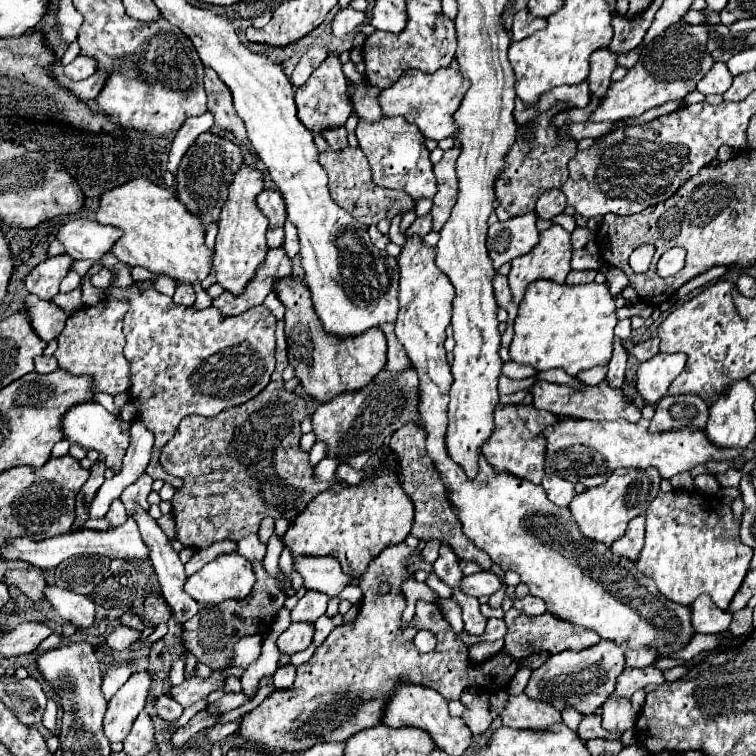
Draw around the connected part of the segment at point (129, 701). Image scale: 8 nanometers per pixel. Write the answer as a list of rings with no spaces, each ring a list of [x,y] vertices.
[[[137,670],[109,700],[103,724],[109,742],[121,742],[123,736],[127,736],[127,730],[131,730],[137,714],[145,708],[151,682],[153,678],[149,670]]]

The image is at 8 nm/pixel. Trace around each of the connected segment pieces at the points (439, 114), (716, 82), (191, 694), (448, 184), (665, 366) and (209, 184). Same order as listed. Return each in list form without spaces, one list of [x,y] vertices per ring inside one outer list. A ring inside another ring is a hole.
[[[441,68],[433,74],[423,74],[421,70],[407,70],[395,86],[385,88],[379,96],[381,108],[385,116],[403,116],[407,122],[417,124],[425,138],[443,140],[457,134],[457,124],[453,120],[455,110],[459,108],[463,94],[467,92],[469,82],[461,76],[461,72],[453,68]]]
[[[715,62],[715,66],[705,74],[705,78],[699,82],[697,90],[701,94],[725,94],[733,82],[731,72],[723,62]]]
[[[219,670],[219,672],[213,672],[211,678],[205,678],[205,680],[203,678],[191,678],[191,680],[185,680],[183,684],[179,684],[179,686],[173,686],[169,696],[175,698],[175,702],[179,702],[183,708],[187,708],[187,706],[195,704],[197,700],[209,696],[211,692],[221,690],[223,684],[225,684],[223,672]]]
[[[455,144],[451,150],[447,150],[443,154],[443,158],[433,166],[435,172],[435,180],[437,180],[437,194],[433,198],[433,208],[431,208],[431,216],[435,216],[435,232],[439,232],[443,228],[443,224],[447,222],[451,208],[457,202],[457,172],[455,172],[455,162],[461,154],[461,146]]]
[[[657,354],[639,366],[635,384],[647,404],[657,404],[667,394],[671,382],[685,368],[685,360],[685,354]]]
[[[203,132],[185,152],[179,172],[177,172],[177,198],[183,202],[191,214],[197,214],[205,226],[219,220],[219,212],[223,204],[227,202],[227,188],[231,184],[231,178],[235,176],[235,170],[243,164],[241,148],[221,136],[215,136],[211,132]]]

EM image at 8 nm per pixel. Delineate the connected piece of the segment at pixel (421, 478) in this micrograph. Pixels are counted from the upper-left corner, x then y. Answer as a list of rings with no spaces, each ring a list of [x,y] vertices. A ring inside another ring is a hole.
[[[407,424],[391,436],[391,444],[389,444],[391,452],[397,456],[397,462],[399,462],[399,482],[415,506],[415,520],[413,520],[411,534],[417,536],[419,540],[441,540],[447,546],[451,546],[451,550],[461,560],[471,560],[471,562],[477,562],[481,566],[481,570],[491,570],[491,566],[493,566],[491,558],[481,548],[477,548],[471,540],[465,538],[465,534],[461,530],[461,522],[453,510],[453,504],[449,502],[447,490],[439,478],[439,470],[435,468],[433,460],[427,454],[425,440],[427,440],[427,434],[421,426]]]

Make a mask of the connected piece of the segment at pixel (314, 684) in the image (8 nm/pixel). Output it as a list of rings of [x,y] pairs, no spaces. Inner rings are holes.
[[[401,542],[397,546],[389,546],[369,562],[369,568],[359,576],[363,604],[357,620],[353,624],[337,626],[317,648],[311,660],[297,666],[293,688],[275,690],[253,712],[243,716],[239,734],[245,740],[277,752],[303,752],[317,742],[345,742],[353,734],[381,724],[383,704],[395,688],[395,676],[399,674],[407,674],[411,684],[423,684],[437,690],[445,700],[459,700],[465,688],[475,686],[489,692],[501,690],[521,666],[539,668],[545,662],[549,654],[531,654],[521,662],[499,652],[491,656],[489,662],[473,666],[465,652],[465,644],[441,616],[439,606],[423,600],[417,602],[417,614],[409,626],[401,628],[401,614],[406,604],[401,584],[414,575],[406,569],[413,554],[417,554],[417,550]],[[382,581],[397,583],[397,592],[382,594],[379,591]],[[419,630],[431,630],[437,636],[437,648],[431,654],[421,654],[413,646],[413,638]]]

